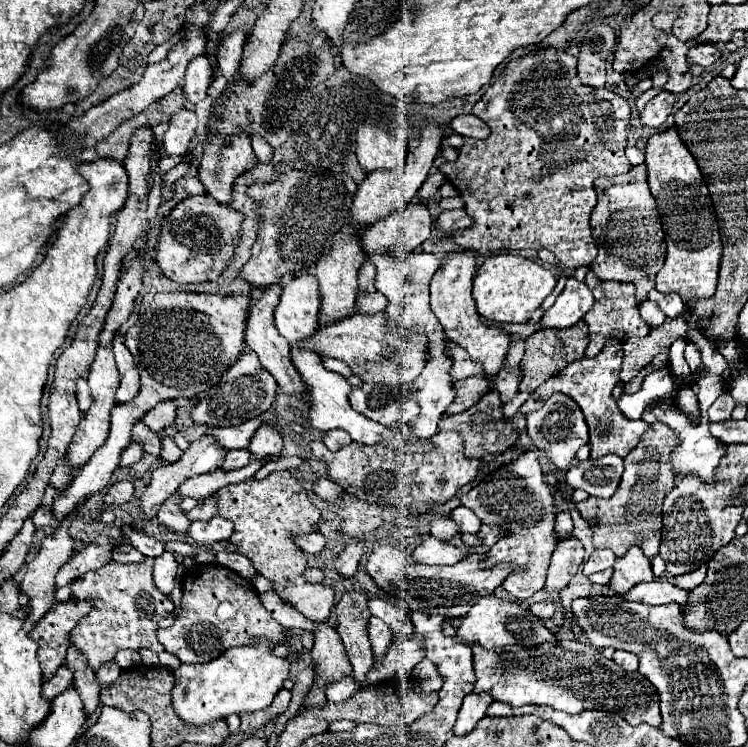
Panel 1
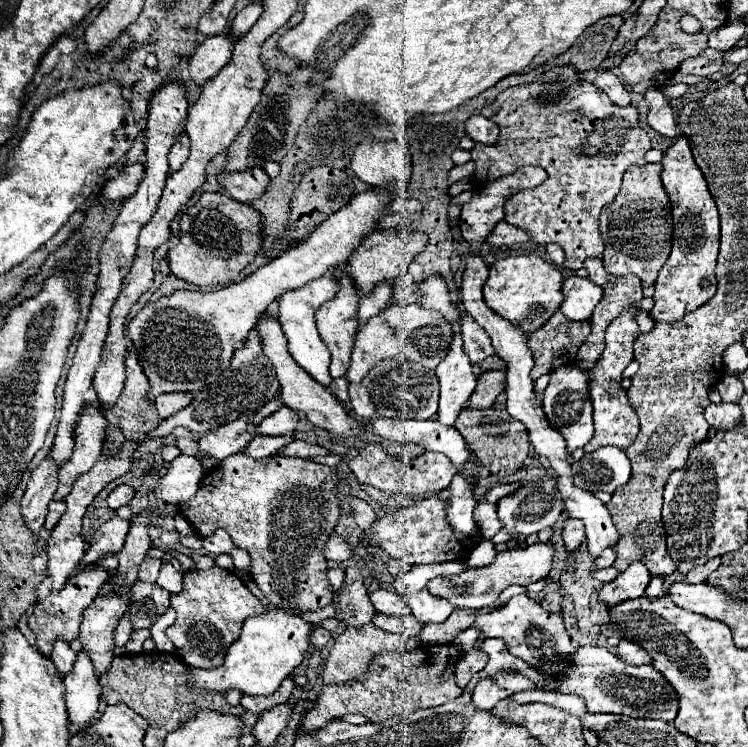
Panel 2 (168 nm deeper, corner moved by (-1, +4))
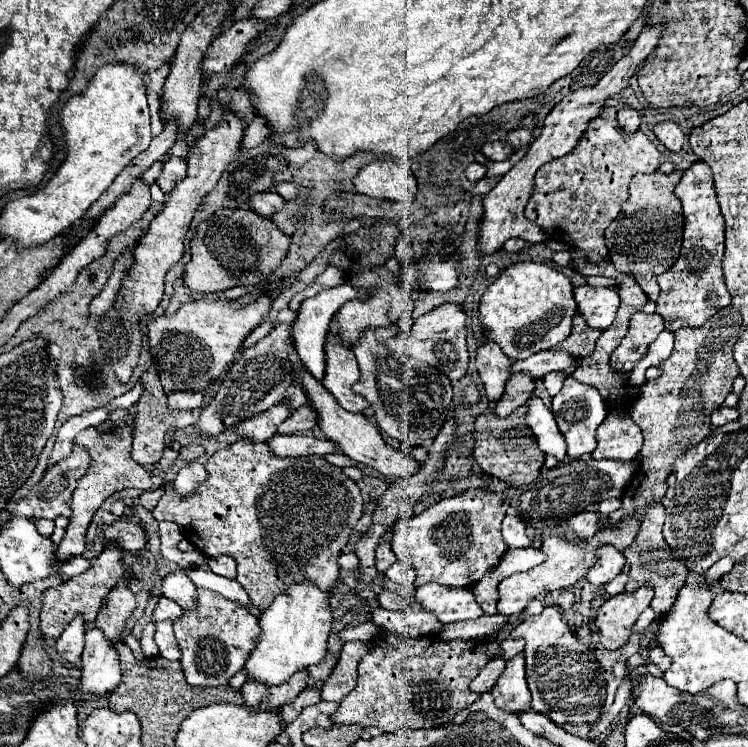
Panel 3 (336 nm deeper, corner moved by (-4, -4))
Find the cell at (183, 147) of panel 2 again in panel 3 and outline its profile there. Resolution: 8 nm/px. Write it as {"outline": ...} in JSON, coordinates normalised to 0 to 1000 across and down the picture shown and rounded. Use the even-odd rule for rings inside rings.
{"outline":[[[227,209],[222,217],[219,217],[219,228],[214,233],[214,238],[209,241],[209,246],[214,249],[214,254],[219,260],[227,260],[230,252],[249,236],[249,217],[243,212],[233,212]]]}

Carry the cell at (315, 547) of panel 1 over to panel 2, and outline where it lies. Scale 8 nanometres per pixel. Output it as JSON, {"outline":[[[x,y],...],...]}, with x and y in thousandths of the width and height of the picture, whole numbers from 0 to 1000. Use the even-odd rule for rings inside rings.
{"outline":[[[445,715],[445,718],[440,718],[440,723],[437,723],[434,734],[432,734],[432,742],[434,742],[437,750],[453,752],[453,750],[464,750],[472,739],[451,715]]]}

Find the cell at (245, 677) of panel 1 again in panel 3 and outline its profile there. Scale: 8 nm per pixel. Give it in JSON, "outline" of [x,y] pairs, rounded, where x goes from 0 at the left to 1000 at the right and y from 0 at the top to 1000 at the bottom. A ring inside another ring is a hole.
{"outline":[[[414,776],[393,779],[348,822],[348,838],[353,849],[345,854],[345,865],[334,876],[326,894],[332,897],[332,908],[358,916],[377,916],[393,900],[430,886],[444,838],[441,795],[428,790]]]}

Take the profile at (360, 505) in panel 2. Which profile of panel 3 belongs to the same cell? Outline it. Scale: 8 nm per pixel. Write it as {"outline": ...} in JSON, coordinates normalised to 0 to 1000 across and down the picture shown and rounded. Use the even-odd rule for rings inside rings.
{"outline":[[[511,726],[508,734],[503,736],[503,760],[505,760],[505,766],[513,768],[527,752],[529,752],[529,744],[527,744],[521,728],[519,726]]]}

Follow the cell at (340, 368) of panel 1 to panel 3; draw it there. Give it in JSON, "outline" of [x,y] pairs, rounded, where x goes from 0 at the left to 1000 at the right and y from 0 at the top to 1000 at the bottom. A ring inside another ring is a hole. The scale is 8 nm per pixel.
{"outline":[[[439,447],[436,452],[436,501],[430,514],[436,522],[455,538],[460,549],[484,552],[495,544],[487,530],[479,530],[471,522],[471,514],[481,509],[479,485],[468,466],[463,466],[452,450]]]}

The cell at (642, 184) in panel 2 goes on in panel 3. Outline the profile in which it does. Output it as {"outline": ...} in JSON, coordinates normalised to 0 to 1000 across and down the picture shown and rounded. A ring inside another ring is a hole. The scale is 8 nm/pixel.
{"outline":[[[909,228],[898,233],[850,233],[842,244],[842,265],[834,270],[832,284],[810,308],[810,329],[816,335],[818,353],[826,364],[845,367],[869,402],[880,402],[882,386],[877,372],[906,348],[912,329],[914,289],[912,273],[901,262],[901,252],[909,244],[909,238]]]}

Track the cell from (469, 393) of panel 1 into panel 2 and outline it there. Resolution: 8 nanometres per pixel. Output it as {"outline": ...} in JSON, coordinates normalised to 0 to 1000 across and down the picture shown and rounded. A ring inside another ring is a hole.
{"outline":[[[672,495],[646,498],[638,506],[638,519],[630,527],[627,544],[630,546],[656,546],[656,541],[662,541],[664,527],[672,522],[675,522],[675,498]]]}

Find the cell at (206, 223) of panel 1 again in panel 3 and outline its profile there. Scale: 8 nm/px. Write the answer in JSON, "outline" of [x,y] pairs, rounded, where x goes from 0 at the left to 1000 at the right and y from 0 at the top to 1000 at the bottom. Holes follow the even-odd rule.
{"outline":[[[291,281],[265,303],[254,324],[257,348],[249,353],[246,380],[262,391],[294,391],[313,383],[345,383],[382,345],[388,319],[358,292],[337,281]]]}

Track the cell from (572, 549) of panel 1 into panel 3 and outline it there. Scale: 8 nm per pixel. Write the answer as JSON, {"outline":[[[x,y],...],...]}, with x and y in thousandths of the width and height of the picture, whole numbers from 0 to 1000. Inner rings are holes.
{"outline":[[[775,685],[773,691],[765,691],[759,704],[773,715],[775,723],[786,723],[799,712],[799,688],[797,685]]]}

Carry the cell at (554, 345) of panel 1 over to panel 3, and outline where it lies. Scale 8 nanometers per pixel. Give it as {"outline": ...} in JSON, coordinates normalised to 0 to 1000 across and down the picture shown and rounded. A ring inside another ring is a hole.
{"outline":[[[770,418],[765,447],[751,461],[746,461],[741,469],[757,469],[765,477],[770,477],[773,482],[778,482],[778,479],[783,479],[794,471],[794,463],[797,463],[797,455],[799,455],[802,447],[805,447],[802,442],[789,439],[783,434],[783,428],[778,426],[778,420]]]}

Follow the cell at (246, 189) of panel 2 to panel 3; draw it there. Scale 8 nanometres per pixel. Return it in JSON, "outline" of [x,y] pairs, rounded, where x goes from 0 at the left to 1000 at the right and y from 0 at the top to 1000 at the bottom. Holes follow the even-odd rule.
{"outline":[[[350,257],[350,260],[340,260],[340,265],[334,265],[334,278],[353,292],[361,292],[364,286],[374,284],[380,278],[380,273],[382,273],[382,268],[369,257]]]}

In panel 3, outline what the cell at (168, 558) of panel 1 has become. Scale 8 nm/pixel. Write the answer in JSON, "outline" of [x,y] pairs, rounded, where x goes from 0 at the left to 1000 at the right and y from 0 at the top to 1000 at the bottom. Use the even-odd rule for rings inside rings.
{"outline":[[[233,763],[217,776],[217,798],[233,803],[243,814],[254,817],[265,809],[262,801],[262,782],[251,774],[246,763]]]}

